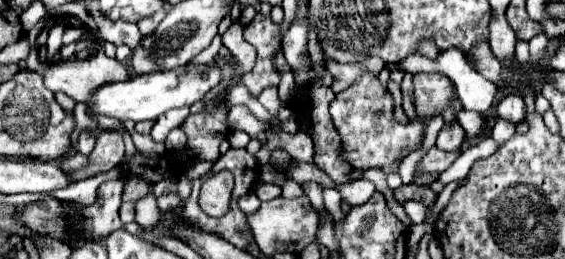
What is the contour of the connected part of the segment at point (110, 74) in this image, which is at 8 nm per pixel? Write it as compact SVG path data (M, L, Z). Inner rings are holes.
M46 16L28 32L28 40L30 40L32 50L30 50L30 58L26 60L26 66L32 72L38 72L44 78L46 88L50 88L52 92L60 90L76 102L90 104L90 94L94 94L94 90L98 90L98 86L104 86L106 82L126 82L126 78L132 78L130 70L124 64L120 64L118 60L112 60L104 54L102 40L96 36L96 26L94 24L92 24L92 38L84 38L84 44L90 44L90 40L92 40L92 56L88 56L86 60L78 60L78 54L76 54L76 60L64 60L60 56L60 50L58 50L56 56L48 58L46 38L48 38L50 30L52 30L52 16Z

